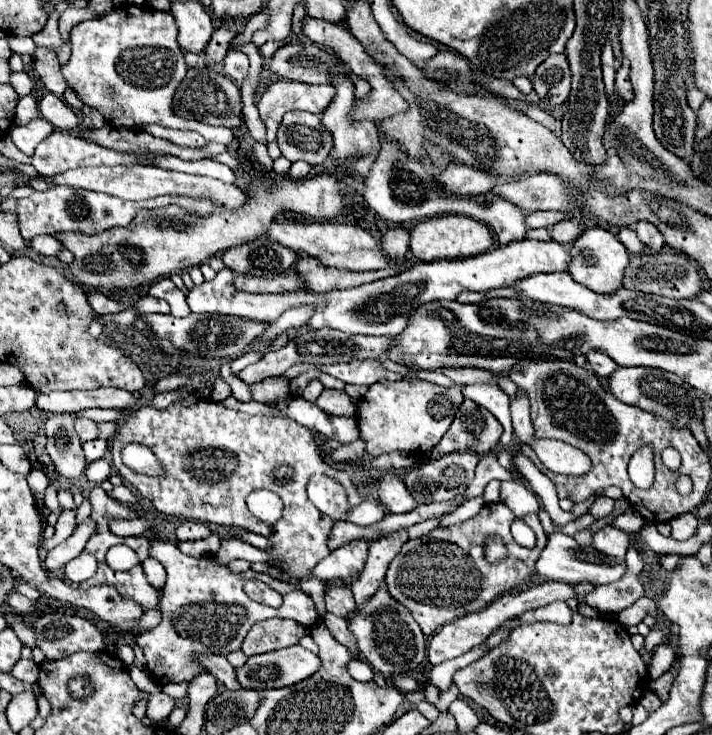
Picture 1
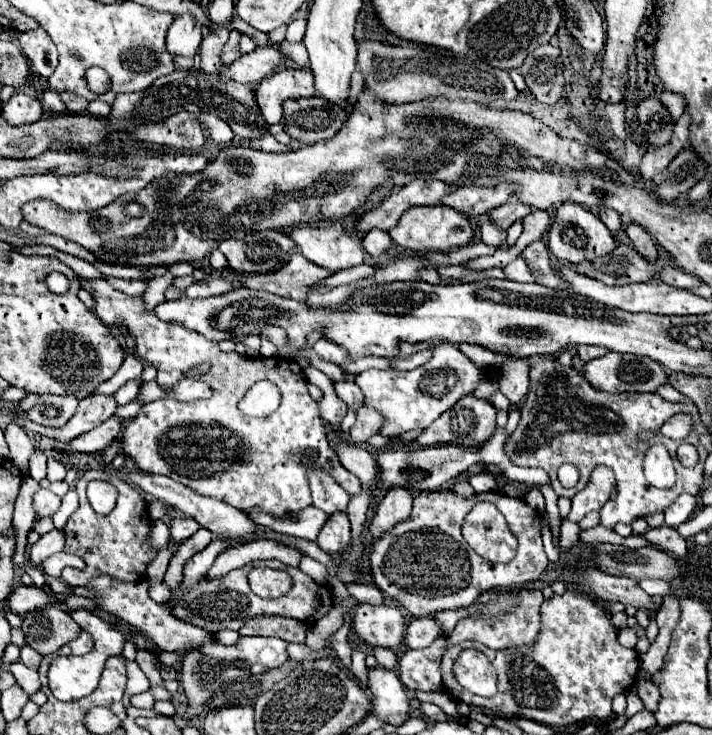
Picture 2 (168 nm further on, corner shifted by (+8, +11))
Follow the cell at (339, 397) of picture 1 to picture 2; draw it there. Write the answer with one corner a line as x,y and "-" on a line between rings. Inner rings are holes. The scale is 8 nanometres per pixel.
335,382
337,396
347,404
349,410
357,410
363,406
363,394
357,384
353,382

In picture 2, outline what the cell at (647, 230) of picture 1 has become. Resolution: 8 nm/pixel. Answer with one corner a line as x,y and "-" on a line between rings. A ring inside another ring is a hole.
629,224
625,232
627,232
633,248
635,248
641,256
645,256
647,260
657,260
655,242
653,242
653,238
649,236
649,232
647,232
643,226
639,226
639,224

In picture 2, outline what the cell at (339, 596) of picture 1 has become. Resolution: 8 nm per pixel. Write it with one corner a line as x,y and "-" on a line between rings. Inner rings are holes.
345,584
345,588
347,588
349,594
355,596
359,602
371,602
371,604
381,604
381,602
385,602
381,590
374,584

